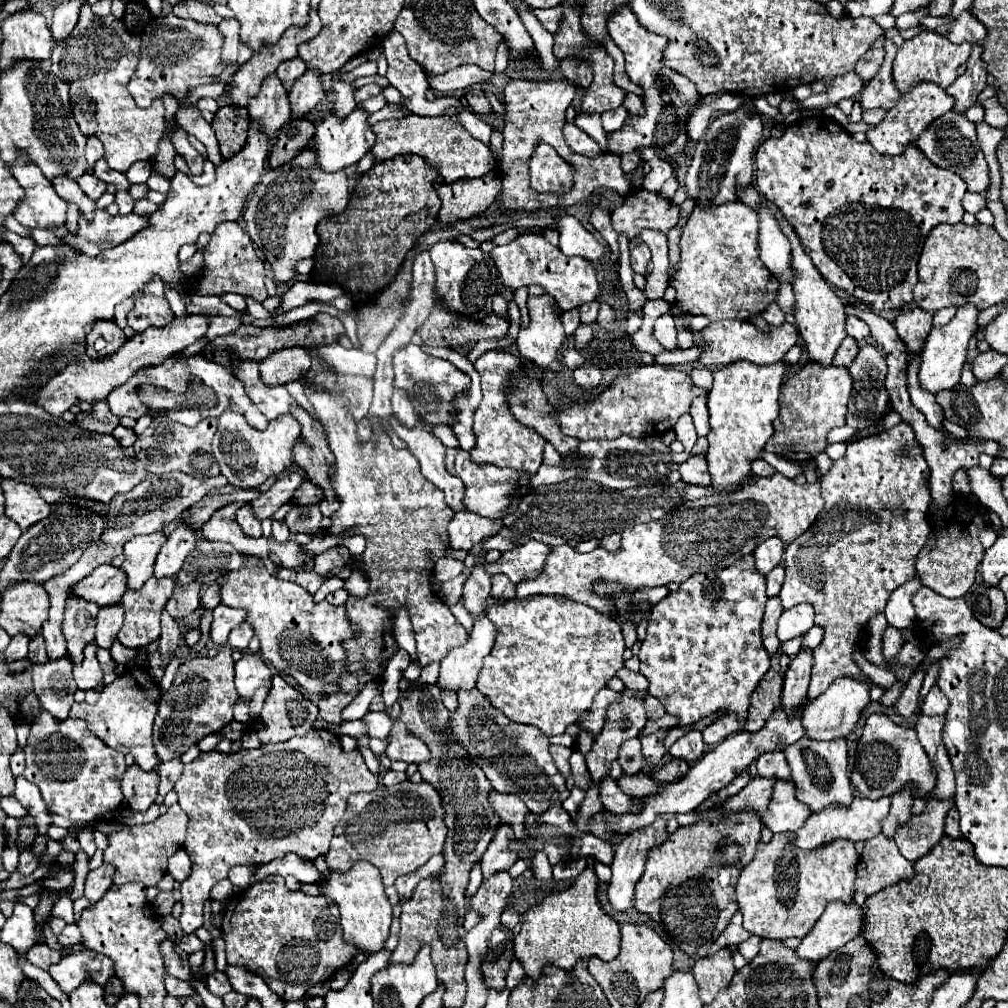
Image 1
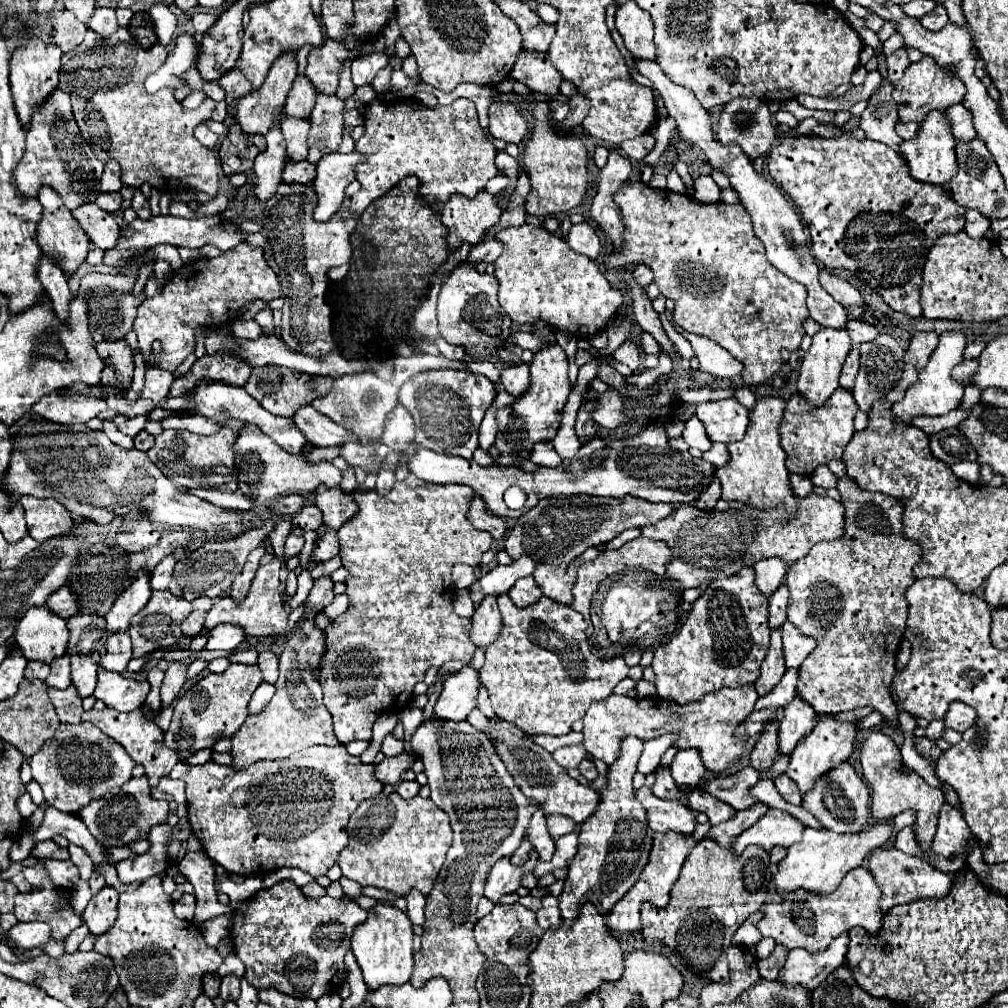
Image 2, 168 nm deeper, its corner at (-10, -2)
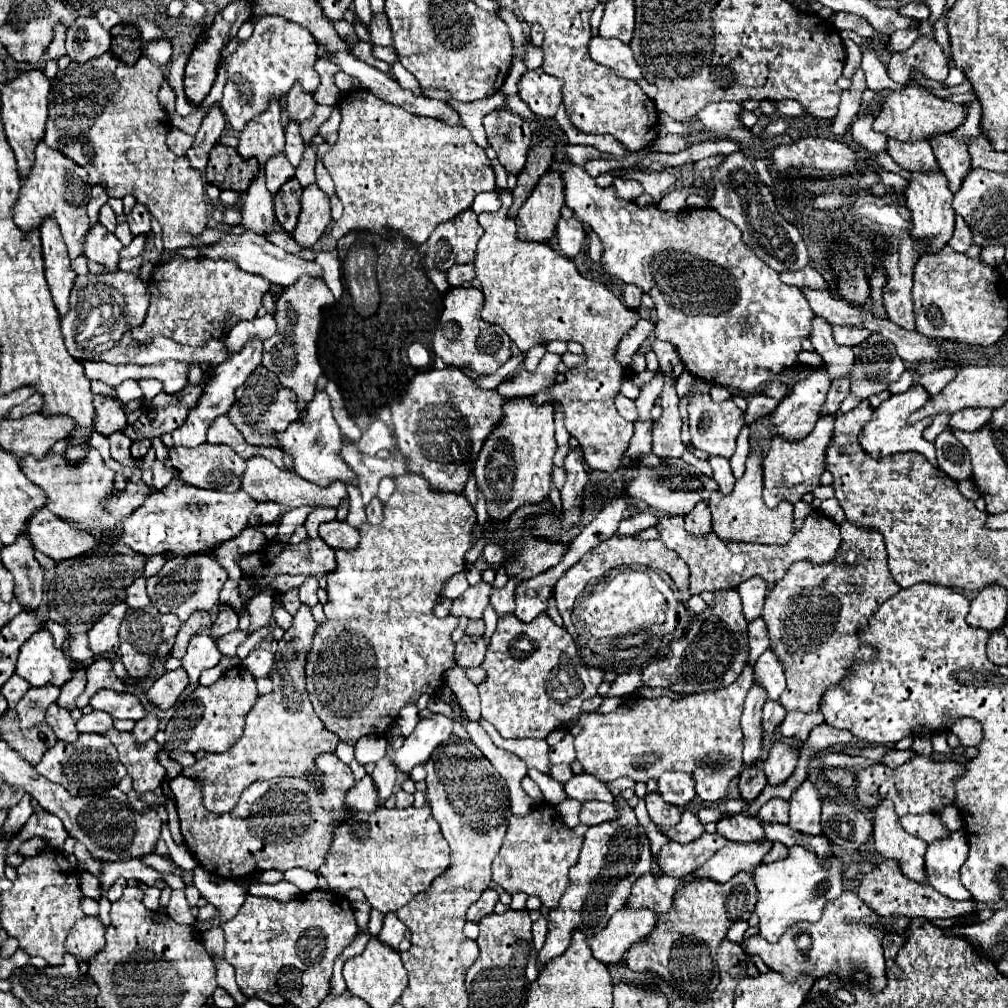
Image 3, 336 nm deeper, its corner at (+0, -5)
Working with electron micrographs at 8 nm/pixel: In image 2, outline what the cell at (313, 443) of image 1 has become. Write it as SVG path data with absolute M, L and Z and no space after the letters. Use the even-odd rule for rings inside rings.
M339 487L337 489L317 489L315 505L323 513L323 523L331 527L333 531L337 531L343 523L351 521L359 511L353 495L341 493Z

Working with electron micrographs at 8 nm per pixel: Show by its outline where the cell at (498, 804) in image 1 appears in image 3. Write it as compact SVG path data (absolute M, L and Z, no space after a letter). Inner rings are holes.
M541 916L535 924L533 924L533 944L537 950L543 948L545 944L545 934L547 934L547 920Z

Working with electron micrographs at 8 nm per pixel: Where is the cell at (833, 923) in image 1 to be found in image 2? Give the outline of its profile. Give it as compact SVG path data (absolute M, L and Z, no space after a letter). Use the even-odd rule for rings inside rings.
M843 933L833 941L833 945L825 953L805 953L805 949L789 951L785 965L777 977L783 987L805 987L807 991L817 989L827 975L831 975L837 967L845 963L845 945L849 943L849 935Z

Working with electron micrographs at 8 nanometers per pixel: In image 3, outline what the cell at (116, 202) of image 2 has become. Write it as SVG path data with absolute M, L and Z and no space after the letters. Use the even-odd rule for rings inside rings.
M105 204L105 206L99 210L99 222L101 222L109 232L113 232L113 230L115 230L117 218L115 218L115 212L111 210L111 206L109 206L109 204Z

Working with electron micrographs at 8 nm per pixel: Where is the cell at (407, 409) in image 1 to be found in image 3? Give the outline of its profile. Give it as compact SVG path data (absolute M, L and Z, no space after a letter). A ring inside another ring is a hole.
M375 418L371 428L363 432L357 448L359 448L359 452L373 456L383 448L393 448L393 444L395 444L395 436L393 436L391 428L383 420Z

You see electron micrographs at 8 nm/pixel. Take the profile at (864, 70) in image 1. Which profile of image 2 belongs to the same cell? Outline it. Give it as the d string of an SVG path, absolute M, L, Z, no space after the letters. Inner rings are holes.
M901 47L901 49L897 49L889 59L887 59L887 69L889 69L889 81L895 85L901 77L903 77L903 73L905 73L905 69L909 67L909 57L907 57L907 49L905 47Z

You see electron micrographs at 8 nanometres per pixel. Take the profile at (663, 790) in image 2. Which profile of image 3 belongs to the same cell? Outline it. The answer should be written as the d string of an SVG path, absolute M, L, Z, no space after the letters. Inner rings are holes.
M649 792L645 796L645 802L647 802L647 812L651 816L651 820L659 826L671 826L671 824L677 824L679 822L679 816L681 816L681 810L675 808L673 804L667 804L659 792Z

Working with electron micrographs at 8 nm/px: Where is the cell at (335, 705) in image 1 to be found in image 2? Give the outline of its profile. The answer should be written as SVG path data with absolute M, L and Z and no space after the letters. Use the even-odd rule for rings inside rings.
M413 475L407 477L407 481L395 483L385 497L375 491L353 493L359 513L337 533L341 543L341 565L349 571L345 579L349 607L325 629L327 651L321 659L319 683L323 687L323 703L333 715L335 735L343 745L355 739L369 741L375 719L385 711L399 711L405 707L411 701L415 683L425 677L429 667L439 669L455 659L465 659L469 663L475 653L469 641L471 619L463 619L453 611L455 585L451 581L451 569L457 563L471 567L479 565L493 539L467 521L473 489L465 485L433 485Z

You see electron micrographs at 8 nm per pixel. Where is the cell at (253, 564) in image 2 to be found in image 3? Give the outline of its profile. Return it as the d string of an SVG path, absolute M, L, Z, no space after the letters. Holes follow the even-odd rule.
M219 604L219 612L217 612L217 618L213 622L213 638L223 636L227 632L233 632L237 628L237 622L239 622L239 616L233 610L233 606Z

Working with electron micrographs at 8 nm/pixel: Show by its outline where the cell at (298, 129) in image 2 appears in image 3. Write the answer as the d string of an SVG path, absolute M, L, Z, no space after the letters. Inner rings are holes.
M279 152L279 156L267 160L265 174L267 174L267 188L275 194L291 176L295 176L295 168L287 160L285 152Z

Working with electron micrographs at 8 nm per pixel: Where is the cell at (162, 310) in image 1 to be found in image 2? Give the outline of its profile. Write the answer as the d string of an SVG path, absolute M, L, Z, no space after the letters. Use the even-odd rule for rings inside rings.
M239 245L229 253L215 259L199 259L173 271L171 279L163 285L161 293L147 299L139 311L133 331L139 339L139 351L143 361L151 361L153 341L161 343L161 355L153 361L155 367L173 371L195 351L195 329L211 327L219 323L233 323L239 319L239 309L251 301L271 301L281 297L281 283L275 271L267 265L261 249L245 249Z

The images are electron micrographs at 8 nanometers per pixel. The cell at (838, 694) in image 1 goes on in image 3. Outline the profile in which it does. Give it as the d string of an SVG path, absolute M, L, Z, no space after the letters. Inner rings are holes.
M807 776L791 796L791 820L789 826L803 834L821 834L821 800L817 784Z

